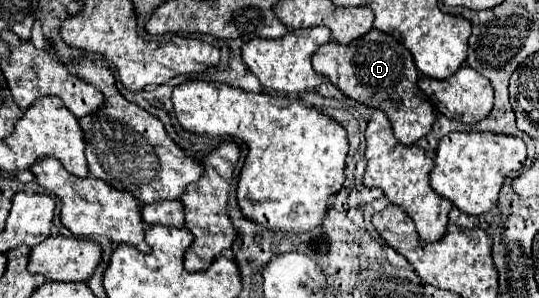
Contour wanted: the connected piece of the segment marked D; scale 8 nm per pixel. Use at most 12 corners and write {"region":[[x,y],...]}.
{"region":[[371,29],[313,55],[347,97],[385,111],[399,143],[437,113],[411,51]]}

